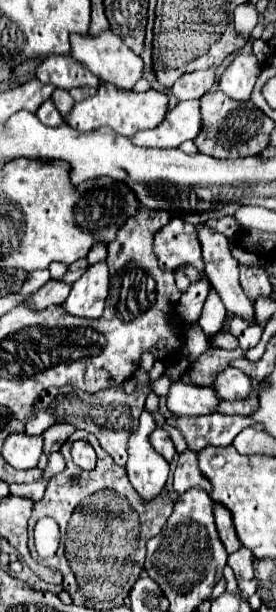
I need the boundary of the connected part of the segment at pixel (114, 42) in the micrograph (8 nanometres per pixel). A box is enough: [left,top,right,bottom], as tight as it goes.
[70,29,142,89]

